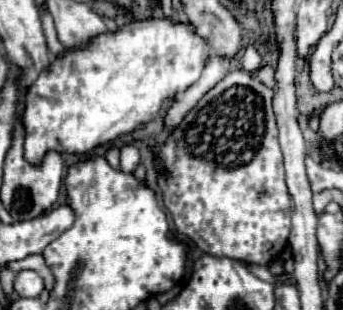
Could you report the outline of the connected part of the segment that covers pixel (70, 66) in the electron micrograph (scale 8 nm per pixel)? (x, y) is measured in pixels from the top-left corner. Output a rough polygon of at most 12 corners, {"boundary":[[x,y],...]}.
{"boundary":[[132,22],[26,92],[26,160],[86,154],[200,78],[190,24]]}

